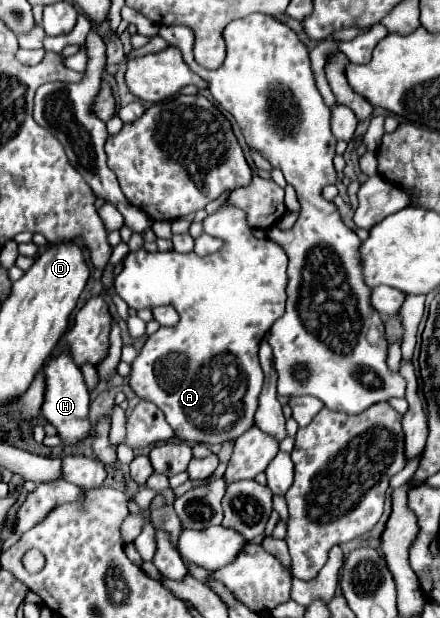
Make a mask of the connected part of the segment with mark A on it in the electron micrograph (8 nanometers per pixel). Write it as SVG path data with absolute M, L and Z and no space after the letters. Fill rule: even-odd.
M227 200L219 206L219 210L215 214L209 214L205 220L203 220L203 231L212 236L225 240L225 246L215 252L215 254L209 254L209 256L197 256L195 252L191 254L179 254L179 252L147 252L147 250L137 250L137 252L131 252L123 264L123 270L121 274L115 278L115 290L117 294L125 300L130 308L136 310L142 308L154 308L163 306L163 304L171 304L177 308L181 320L177 326L173 328L161 328L157 330L155 334L151 334L143 346L143 350L139 352L139 356L135 358L133 366L131 366L131 376L129 376L129 386L131 390L141 396L143 400L147 402L153 402L157 404L167 422L171 424L171 428L175 430L175 436L179 440L185 440L185 442L203 442L203 444L223 444L227 440L235 440L239 438L243 432L247 432L247 428L253 426L253 416L255 416L255 410L257 410L257 398L259 398L259 392L261 392L261 386L263 386L263 372L261 372L261 366L259 366L259 358L257 358L257 350L259 350L259 342L261 338L269 332L269 328L273 326L273 322L277 318L283 316L285 312L285 302L287 302L287 294L285 294L285 286L287 286L287 254L285 250L271 242L271 240L265 240L265 238L255 238L251 234L251 228L247 226L247 218L243 216L243 210L227 204Z

